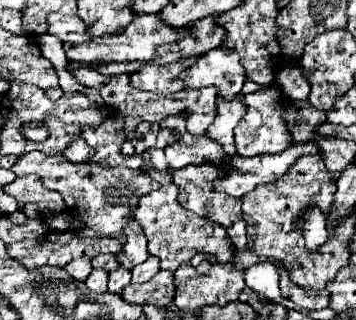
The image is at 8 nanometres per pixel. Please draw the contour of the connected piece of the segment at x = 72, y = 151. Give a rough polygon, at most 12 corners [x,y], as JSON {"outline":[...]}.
{"outline":[[74,137],[64,149],[70,161],[86,161],[94,155],[84,139]]}

